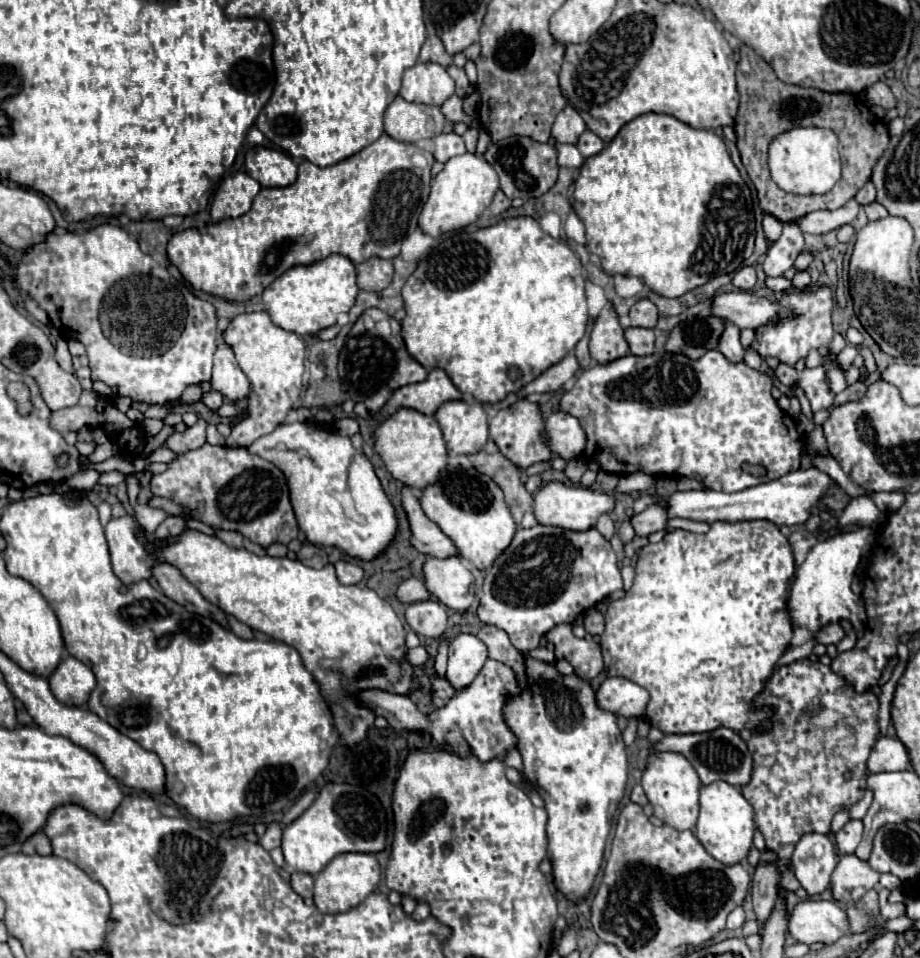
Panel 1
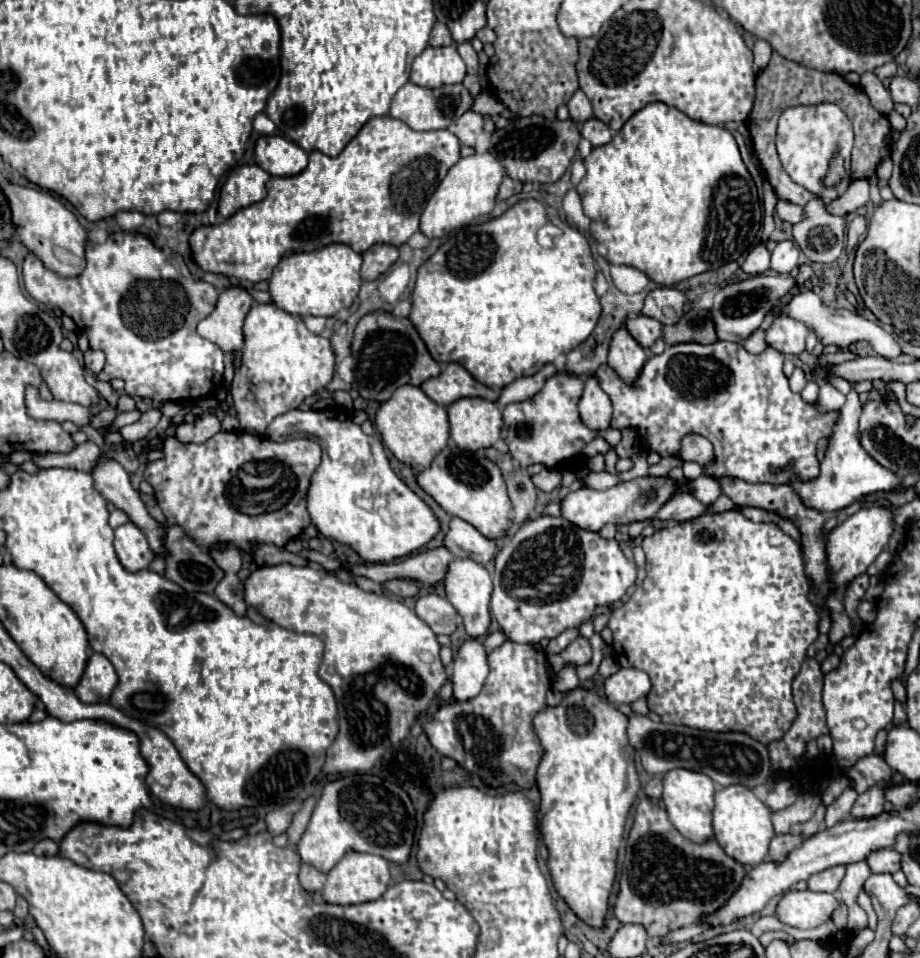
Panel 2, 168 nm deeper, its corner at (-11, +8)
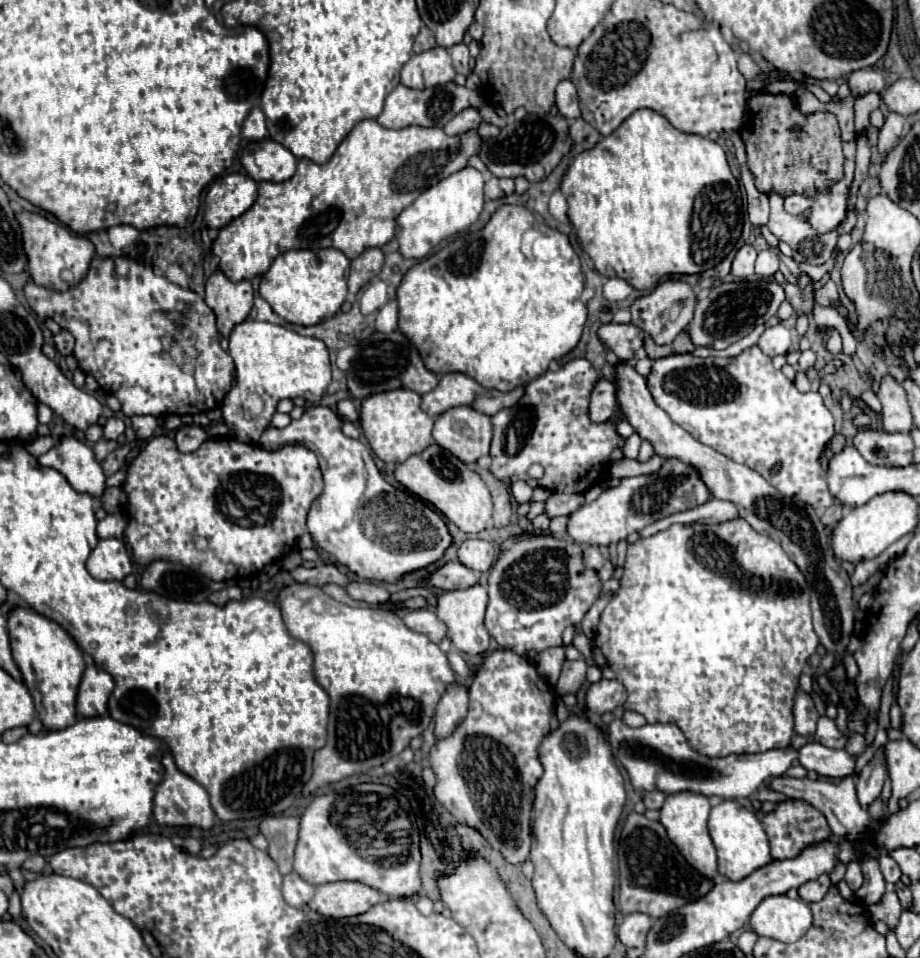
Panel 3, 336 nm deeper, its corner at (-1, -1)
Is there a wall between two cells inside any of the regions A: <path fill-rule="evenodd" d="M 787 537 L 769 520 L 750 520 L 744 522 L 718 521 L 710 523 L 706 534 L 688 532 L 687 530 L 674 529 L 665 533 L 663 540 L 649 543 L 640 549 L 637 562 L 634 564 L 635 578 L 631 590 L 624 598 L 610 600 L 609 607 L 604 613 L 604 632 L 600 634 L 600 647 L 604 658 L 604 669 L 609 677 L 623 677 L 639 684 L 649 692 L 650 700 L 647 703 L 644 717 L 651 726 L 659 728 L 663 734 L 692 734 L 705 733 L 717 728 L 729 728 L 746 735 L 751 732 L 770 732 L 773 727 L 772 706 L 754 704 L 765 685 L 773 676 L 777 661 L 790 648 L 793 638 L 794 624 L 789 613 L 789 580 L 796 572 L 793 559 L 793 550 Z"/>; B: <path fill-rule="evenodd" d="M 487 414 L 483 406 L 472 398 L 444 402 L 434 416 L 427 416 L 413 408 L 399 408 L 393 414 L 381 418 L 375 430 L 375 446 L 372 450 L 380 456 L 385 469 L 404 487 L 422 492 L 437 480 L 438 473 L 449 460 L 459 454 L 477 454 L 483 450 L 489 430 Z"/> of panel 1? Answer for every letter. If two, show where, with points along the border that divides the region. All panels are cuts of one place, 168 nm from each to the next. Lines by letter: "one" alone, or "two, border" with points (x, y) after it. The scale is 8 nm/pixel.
A: one
B: two, border (434, 416), (444, 439), (449, 459)

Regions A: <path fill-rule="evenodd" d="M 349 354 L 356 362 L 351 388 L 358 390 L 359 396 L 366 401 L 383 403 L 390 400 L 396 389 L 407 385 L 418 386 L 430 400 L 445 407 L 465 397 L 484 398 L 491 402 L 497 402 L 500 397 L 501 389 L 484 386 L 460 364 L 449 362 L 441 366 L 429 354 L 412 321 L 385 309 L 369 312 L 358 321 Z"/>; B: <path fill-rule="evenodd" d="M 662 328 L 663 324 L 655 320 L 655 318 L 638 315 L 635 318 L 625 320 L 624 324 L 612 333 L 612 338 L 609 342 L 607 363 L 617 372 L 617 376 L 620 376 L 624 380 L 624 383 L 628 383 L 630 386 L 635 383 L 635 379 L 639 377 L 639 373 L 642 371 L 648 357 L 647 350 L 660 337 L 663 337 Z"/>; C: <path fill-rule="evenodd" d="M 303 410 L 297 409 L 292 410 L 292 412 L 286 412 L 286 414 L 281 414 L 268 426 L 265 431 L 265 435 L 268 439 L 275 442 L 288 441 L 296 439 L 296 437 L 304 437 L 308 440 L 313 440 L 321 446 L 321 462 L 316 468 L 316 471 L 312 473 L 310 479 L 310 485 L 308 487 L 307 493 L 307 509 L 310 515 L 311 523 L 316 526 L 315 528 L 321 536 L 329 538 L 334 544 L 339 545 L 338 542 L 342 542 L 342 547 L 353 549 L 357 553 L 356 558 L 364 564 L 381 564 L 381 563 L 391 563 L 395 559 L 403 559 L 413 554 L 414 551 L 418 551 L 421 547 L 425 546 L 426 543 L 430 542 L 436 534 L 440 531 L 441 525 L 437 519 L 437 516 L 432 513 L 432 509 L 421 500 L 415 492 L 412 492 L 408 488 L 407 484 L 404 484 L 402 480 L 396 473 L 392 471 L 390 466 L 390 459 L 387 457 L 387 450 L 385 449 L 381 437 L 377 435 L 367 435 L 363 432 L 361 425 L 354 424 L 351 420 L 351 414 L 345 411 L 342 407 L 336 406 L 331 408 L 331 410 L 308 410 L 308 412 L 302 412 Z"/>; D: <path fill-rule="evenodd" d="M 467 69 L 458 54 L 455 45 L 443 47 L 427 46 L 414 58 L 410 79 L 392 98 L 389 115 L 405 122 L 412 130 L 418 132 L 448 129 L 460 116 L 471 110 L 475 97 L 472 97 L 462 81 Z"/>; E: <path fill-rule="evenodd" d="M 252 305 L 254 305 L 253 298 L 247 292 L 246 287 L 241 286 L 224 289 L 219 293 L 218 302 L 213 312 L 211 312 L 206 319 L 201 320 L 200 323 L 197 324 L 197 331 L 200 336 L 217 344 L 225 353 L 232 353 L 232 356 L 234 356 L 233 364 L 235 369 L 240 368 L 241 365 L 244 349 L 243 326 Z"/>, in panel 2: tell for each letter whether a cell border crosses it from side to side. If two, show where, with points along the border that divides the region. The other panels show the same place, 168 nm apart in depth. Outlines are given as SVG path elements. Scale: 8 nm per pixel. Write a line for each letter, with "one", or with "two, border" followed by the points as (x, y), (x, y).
A: two, border (443, 366), (437, 375), (425, 379), (418, 386)
B: two, border (623, 324), (627, 331), (646, 350)
C: one
D: two, border (408, 81), (432, 88), (444, 84), (460, 84)
E: one

